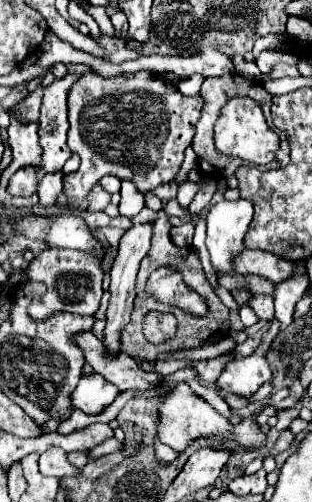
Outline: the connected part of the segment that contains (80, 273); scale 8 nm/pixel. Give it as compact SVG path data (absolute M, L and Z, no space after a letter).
M50 248L38 254L36 260L30 262L28 276L32 280L44 282L48 286L46 296L40 302L34 302L28 312L32 312L32 318L42 320L48 318L52 312L74 312L80 316L92 316L100 308L102 298L102 262L96 254L86 254L80 250L62 250L62 248Z

